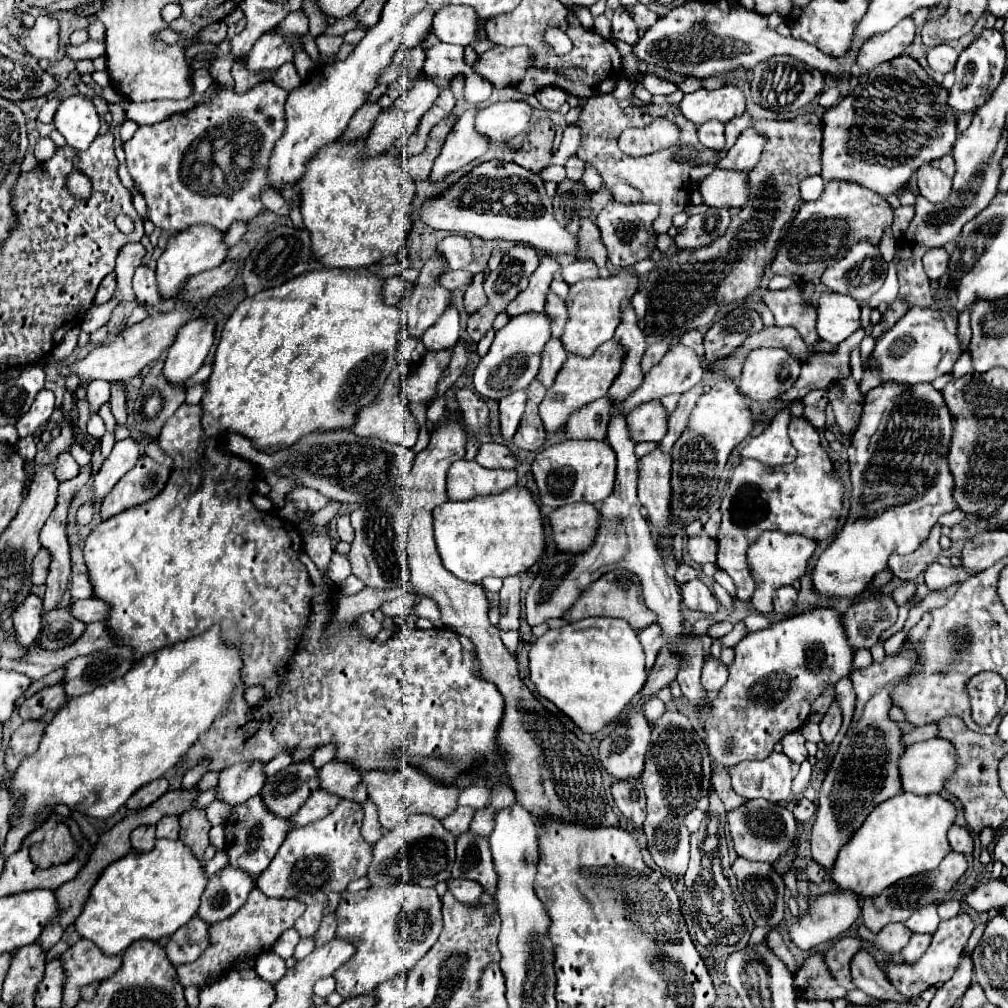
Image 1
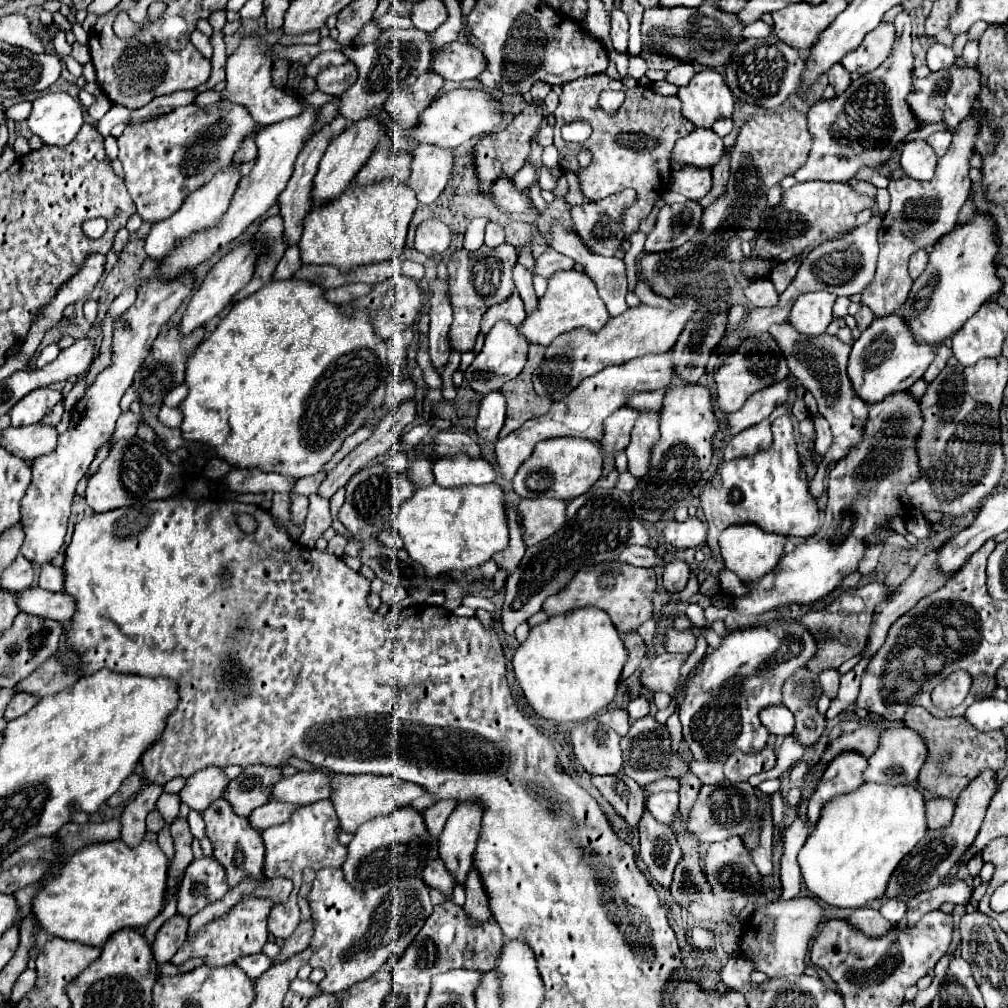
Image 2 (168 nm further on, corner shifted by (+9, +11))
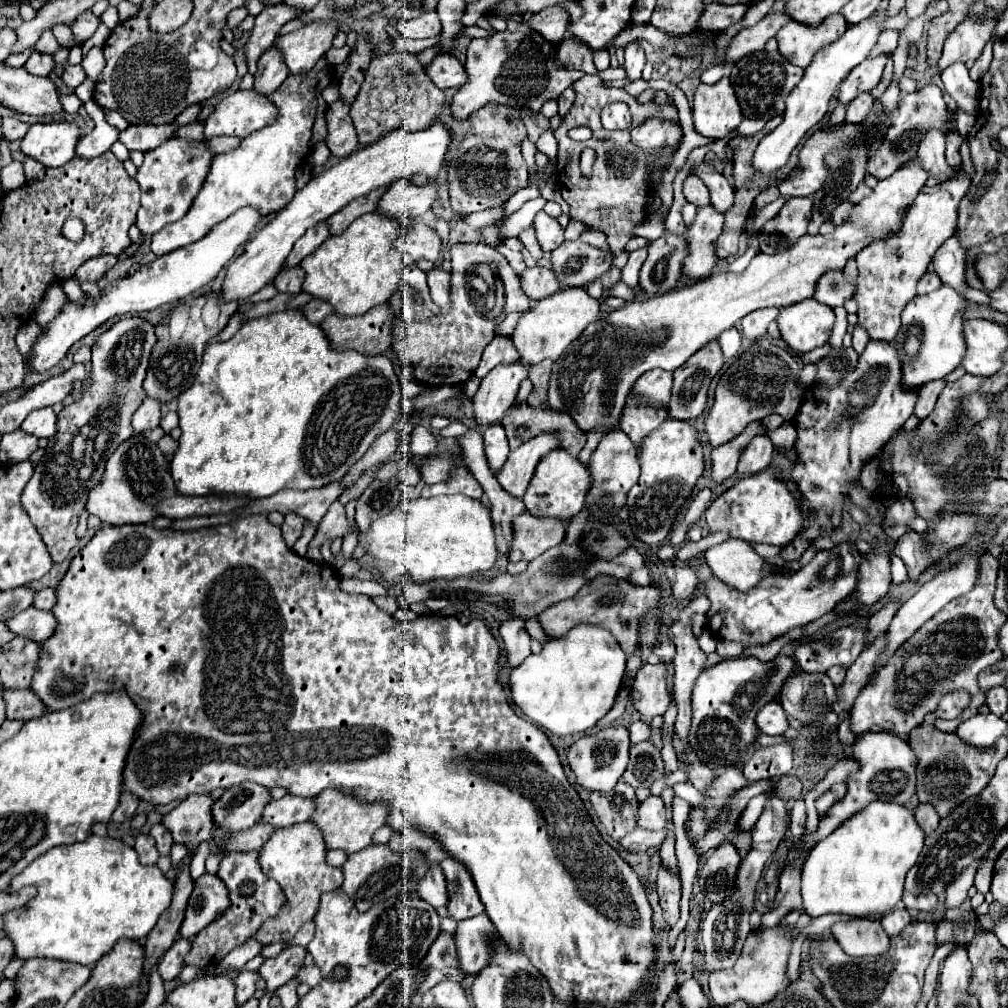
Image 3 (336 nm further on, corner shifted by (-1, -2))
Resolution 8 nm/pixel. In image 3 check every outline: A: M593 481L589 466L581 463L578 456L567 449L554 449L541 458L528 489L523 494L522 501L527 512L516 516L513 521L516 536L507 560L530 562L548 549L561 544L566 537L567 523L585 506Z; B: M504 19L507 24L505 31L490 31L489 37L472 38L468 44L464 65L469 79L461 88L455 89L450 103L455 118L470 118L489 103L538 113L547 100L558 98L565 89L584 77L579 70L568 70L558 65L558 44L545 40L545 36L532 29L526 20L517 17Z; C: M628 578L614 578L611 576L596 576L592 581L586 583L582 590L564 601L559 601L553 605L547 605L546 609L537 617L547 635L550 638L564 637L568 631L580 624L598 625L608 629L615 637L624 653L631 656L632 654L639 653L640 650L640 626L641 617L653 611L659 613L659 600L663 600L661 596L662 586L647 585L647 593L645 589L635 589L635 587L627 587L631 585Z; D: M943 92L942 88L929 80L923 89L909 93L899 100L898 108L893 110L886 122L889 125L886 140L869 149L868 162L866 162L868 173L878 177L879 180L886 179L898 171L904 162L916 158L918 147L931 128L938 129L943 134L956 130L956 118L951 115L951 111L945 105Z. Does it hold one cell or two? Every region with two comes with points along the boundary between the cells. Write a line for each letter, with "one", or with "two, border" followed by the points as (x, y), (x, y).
A: two, border (527, 512), (534, 516), (560, 518), (566, 523)
B: one
C: one
D: one

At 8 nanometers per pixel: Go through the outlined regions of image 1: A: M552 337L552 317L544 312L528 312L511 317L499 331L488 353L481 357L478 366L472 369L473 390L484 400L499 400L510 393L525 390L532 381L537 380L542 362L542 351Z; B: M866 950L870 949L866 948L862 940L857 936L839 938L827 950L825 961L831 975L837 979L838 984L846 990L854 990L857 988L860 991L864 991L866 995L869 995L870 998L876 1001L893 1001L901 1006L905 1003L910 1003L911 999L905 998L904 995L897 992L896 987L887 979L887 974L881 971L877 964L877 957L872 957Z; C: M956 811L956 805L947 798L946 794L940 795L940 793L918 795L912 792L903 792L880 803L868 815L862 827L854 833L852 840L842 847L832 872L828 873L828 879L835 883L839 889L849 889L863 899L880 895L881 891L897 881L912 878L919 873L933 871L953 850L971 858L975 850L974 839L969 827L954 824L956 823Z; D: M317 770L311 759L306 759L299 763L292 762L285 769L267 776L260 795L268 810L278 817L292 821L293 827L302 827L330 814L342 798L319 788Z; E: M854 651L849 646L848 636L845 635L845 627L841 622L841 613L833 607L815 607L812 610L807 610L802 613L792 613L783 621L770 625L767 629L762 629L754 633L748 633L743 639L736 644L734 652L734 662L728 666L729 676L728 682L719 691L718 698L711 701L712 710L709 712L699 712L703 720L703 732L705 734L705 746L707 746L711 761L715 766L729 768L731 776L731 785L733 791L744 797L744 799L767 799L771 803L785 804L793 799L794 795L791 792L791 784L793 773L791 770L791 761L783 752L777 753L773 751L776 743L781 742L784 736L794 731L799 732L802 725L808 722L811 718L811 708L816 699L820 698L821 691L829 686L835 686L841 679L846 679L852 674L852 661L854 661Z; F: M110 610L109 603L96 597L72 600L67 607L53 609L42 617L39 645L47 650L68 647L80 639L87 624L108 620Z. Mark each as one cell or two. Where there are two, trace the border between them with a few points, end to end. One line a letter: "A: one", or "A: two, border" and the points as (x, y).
A: one
B: two, border (864, 947), (861, 947), (851, 957), (848, 966), (850, 979), (855, 987)
C: two, border (955, 824), (946, 834), (952, 850)
D: two, border (319, 789), (302, 804), (288, 819)
E: two, border (772, 750), (766, 757), (746, 759), (729, 768)
F: two, border (71, 604), (70, 611), (86, 624)

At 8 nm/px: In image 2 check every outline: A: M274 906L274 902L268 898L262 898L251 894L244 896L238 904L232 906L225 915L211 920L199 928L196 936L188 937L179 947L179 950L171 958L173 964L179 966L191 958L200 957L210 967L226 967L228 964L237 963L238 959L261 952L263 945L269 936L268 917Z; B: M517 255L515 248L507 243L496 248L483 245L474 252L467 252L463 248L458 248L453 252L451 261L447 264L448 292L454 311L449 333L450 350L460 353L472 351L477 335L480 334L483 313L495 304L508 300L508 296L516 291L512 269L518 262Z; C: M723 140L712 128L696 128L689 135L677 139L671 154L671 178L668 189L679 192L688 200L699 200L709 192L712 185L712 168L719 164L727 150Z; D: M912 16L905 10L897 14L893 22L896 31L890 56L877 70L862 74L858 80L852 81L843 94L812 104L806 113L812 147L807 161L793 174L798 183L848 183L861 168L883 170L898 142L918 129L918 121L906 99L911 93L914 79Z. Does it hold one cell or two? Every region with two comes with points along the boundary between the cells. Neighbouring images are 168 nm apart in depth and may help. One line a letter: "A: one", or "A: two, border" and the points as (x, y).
A: one
B: one
C: two, border (672, 171), (684, 165), (708, 168), (711, 171)
D: one

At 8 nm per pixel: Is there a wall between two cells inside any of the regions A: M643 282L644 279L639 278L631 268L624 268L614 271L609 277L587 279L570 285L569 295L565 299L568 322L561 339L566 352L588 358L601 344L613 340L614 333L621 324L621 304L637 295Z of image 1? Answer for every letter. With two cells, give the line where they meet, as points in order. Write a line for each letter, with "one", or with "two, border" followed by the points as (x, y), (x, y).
A: one

